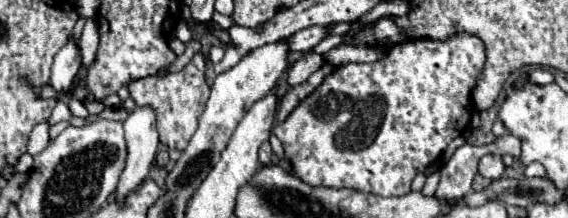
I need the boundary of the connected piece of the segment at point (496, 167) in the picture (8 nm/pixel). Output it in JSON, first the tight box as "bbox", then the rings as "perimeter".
{"bbox":[479,154,505,180],"perimeter":[[[487,154],[483,156],[479,161],[479,174],[489,178],[489,180],[497,180],[501,178],[505,172],[505,166],[503,166],[503,160],[501,156],[495,156],[495,154]]]}

